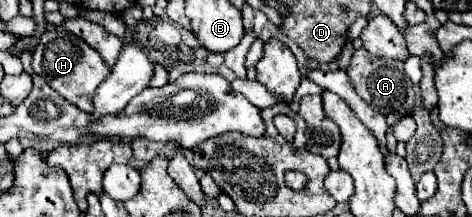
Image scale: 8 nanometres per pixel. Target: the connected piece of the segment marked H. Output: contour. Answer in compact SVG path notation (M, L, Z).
M53 29L47 31L41 37L41 43L33 51L33 71L47 79L47 83L63 95L71 105L77 109L91 113L93 111L93 93L99 87L101 81L111 73L105 63L101 63L101 55L97 55L95 49L85 45L79 37L73 37L73 33L67 33L65 29Z

